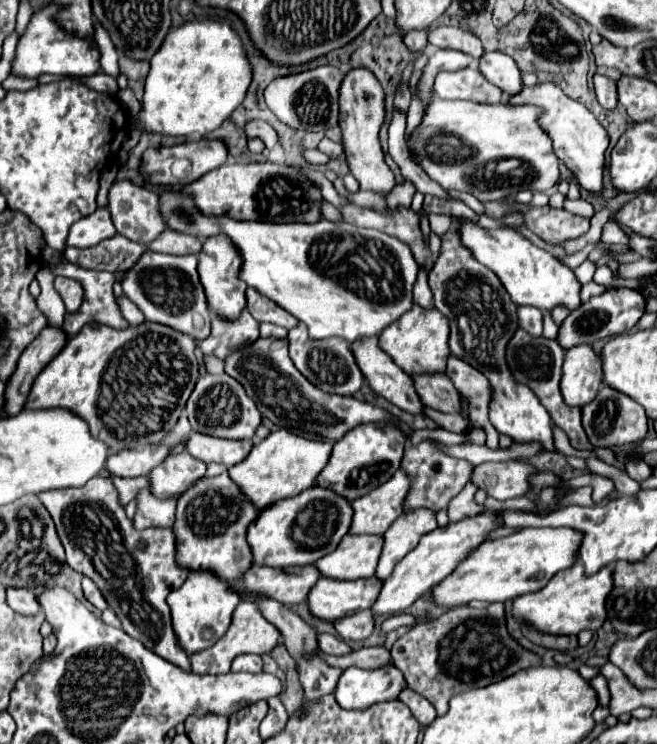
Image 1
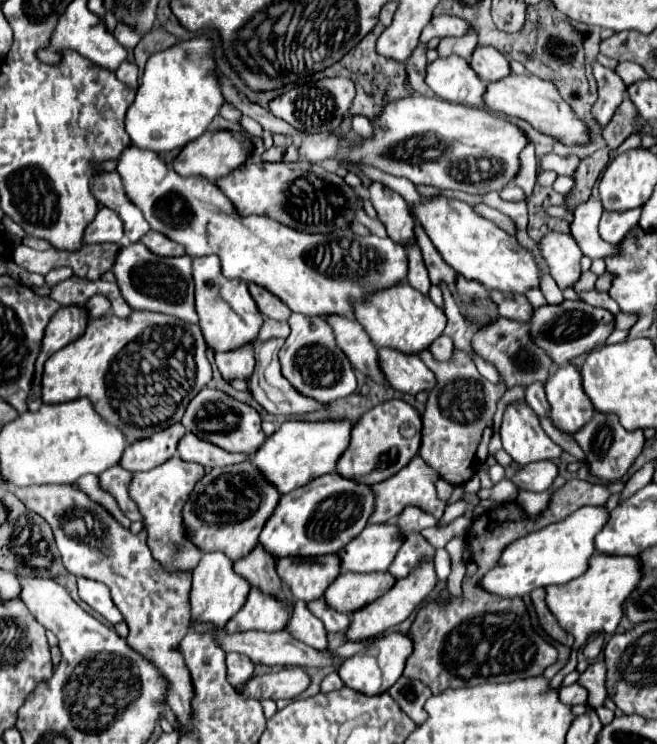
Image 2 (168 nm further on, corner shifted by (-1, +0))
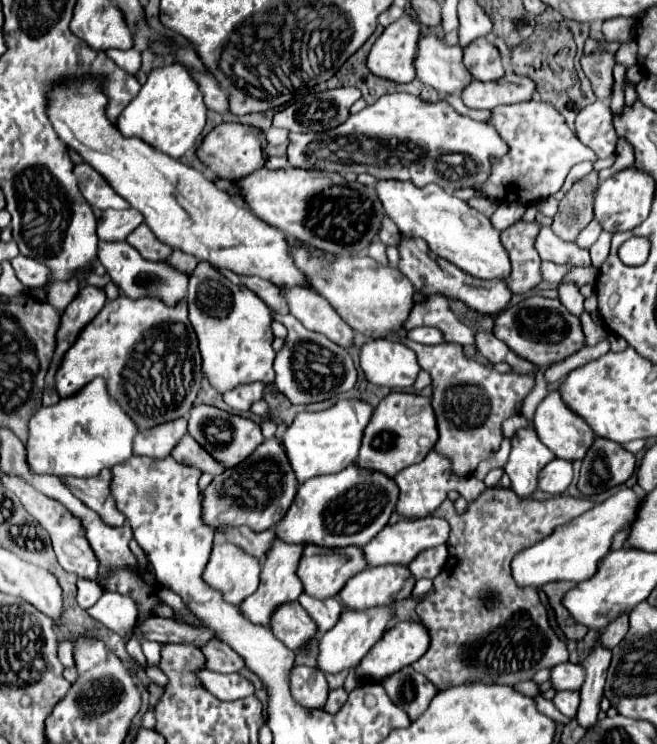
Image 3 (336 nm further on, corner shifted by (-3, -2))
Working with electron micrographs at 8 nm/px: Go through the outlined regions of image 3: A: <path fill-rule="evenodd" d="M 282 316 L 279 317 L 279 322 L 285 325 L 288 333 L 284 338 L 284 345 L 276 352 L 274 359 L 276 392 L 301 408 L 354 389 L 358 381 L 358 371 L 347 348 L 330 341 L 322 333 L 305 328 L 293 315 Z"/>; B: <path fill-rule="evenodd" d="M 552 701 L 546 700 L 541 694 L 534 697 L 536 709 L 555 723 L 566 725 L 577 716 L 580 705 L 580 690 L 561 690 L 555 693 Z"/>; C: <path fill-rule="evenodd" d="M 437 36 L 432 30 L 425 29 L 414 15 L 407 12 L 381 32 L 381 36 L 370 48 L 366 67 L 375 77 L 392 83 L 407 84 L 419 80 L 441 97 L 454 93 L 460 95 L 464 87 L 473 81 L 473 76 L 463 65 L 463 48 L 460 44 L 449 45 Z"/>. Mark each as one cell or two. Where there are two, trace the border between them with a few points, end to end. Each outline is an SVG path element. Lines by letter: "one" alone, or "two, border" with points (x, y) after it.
A: one
B: two, border (552, 701), (559, 710), (571, 718)
C: two, border (424, 28), (418, 34), (416, 53), (413, 59), (416, 79)

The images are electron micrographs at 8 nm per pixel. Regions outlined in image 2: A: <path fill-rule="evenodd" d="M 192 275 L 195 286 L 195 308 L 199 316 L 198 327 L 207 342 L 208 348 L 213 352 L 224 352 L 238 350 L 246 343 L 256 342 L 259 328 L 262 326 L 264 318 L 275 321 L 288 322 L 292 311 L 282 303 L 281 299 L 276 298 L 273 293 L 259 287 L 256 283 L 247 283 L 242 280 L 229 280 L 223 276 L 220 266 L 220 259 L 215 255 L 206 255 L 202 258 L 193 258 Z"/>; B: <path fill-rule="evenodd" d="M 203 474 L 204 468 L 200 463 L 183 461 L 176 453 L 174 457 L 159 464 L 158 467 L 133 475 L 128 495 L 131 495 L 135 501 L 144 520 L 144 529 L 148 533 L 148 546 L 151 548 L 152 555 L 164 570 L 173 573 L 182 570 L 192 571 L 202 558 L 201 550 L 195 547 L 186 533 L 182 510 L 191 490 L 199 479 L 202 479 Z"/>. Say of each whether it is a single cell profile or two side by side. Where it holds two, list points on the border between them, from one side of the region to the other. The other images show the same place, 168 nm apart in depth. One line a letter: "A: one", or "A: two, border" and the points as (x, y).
A: two, border (248, 284), (247, 290), (264, 317)
B: one

